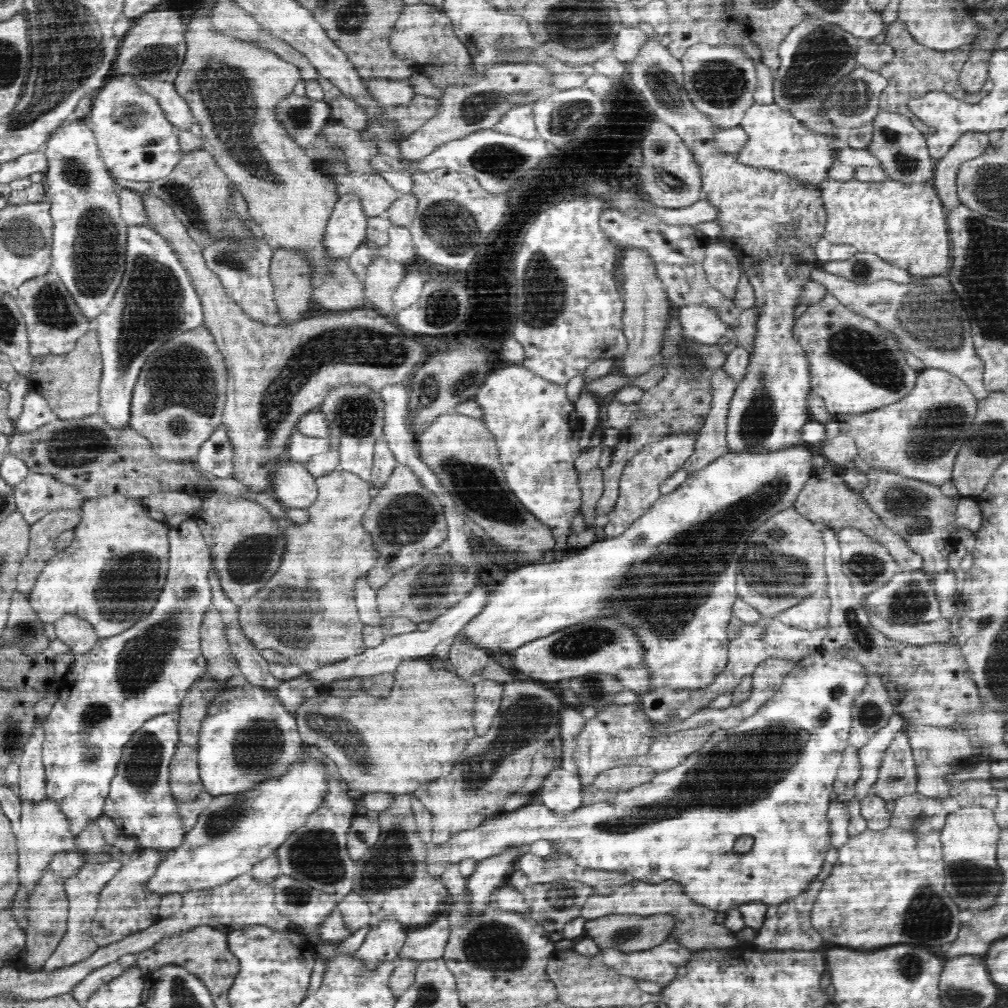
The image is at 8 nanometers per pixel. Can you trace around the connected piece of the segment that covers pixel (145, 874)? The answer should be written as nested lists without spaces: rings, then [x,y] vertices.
[[[143,849],[124,858],[123,865],[116,875],[101,890],[98,900],[99,908],[90,927],[91,937],[99,947],[122,940],[125,936],[151,927],[158,922],[160,894],[146,891],[146,881],[154,876],[156,867],[162,862],[162,853],[158,849]]]

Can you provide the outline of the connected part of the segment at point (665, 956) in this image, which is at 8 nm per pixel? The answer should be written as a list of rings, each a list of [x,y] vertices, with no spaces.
[[[669,939],[654,948],[638,952],[620,952],[612,948],[612,950],[602,952],[602,958],[606,965],[622,976],[660,983],[660,986],[665,987],[676,976],[678,967],[690,960],[693,952],[694,950],[684,948],[677,941]]]

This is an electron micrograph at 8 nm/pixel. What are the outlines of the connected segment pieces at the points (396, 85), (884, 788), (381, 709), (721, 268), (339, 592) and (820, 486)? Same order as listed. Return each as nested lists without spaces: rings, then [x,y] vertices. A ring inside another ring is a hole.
[[[382,78],[364,79],[364,83],[366,83],[366,87],[368,87],[371,96],[382,107],[388,107],[390,104],[396,106],[396,104],[412,102],[415,98],[415,93],[408,81],[409,78],[402,79],[401,81]]]
[[[905,730],[893,738],[884,751],[878,780],[870,791],[870,794],[880,796],[886,803],[917,792],[918,771],[908,739]]]
[[[432,657],[402,660],[402,662],[398,664],[397,670],[394,672],[395,682],[388,698],[376,698],[370,696],[364,690],[348,698],[328,696],[322,693],[304,700],[304,702],[298,706],[298,710],[296,710],[296,720],[300,738],[305,744],[317,745],[320,751],[326,754],[330,760],[338,764],[338,770],[340,770],[342,778],[348,782],[348,788],[350,788],[350,790],[362,790],[362,792],[366,793],[386,793],[390,795],[413,794],[418,788],[428,786],[430,782],[434,782],[436,778],[449,776],[454,762],[456,762],[458,756],[464,752],[468,740],[472,740],[472,738],[476,736],[476,734],[474,734],[474,726],[472,726],[472,710],[474,710],[474,692],[472,692],[472,690],[474,690],[474,682],[463,679],[454,671],[447,671],[446,669],[434,670],[434,668],[432,668],[432,660]]]
[[[711,241],[706,246],[703,269],[707,281],[729,300],[736,298],[736,289],[741,279],[741,267],[737,256],[728,244]]]
[[[341,469],[315,479],[318,496],[306,508],[308,520],[283,530],[286,548],[278,571],[237,610],[242,634],[249,638],[252,646],[260,651],[266,648],[278,651],[288,661],[304,669],[340,662],[362,654],[367,649],[363,641],[364,624],[356,608],[354,586],[378,564],[380,556],[372,544],[372,536],[362,526],[362,518],[373,499],[368,493],[369,481]]]
[[[837,474],[832,475],[826,480],[818,479],[814,476],[810,477],[808,482],[804,484],[804,488],[798,492],[798,498],[794,502],[794,508],[808,520],[819,525],[824,524],[829,528],[840,530],[840,528],[857,528],[870,538],[874,538],[880,544],[883,544],[888,549],[888,552],[896,558],[900,570],[920,570],[922,562],[920,560],[906,560],[908,556],[900,556],[898,548],[902,548],[903,540],[900,540],[894,531],[890,530],[880,520],[878,515],[870,509],[870,505],[866,503],[866,499],[859,492],[853,491],[842,479],[842,476]],[[896,548],[896,550],[894,550]]]

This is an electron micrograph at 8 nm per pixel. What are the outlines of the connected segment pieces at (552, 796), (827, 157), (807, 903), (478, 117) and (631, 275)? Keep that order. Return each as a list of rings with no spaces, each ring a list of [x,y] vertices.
[[[560,765],[545,778],[539,791],[540,803],[560,817],[572,815],[583,806],[580,778]]]
[[[754,103],[740,122],[740,131],[748,135],[748,142],[740,148],[736,157],[738,163],[756,168],[774,169],[804,183],[819,185],[827,178],[828,169],[835,164],[838,148],[833,146],[835,136],[818,134],[808,130],[797,118],[772,104]]]
[[[831,848],[825,854],[824,866],[822,872],[816,876],[810,886],[804,889],[804,892],[798,893],[792,900],[786,900],[780,906],[770,906],[768,914],[766,914],[766,922],[762,926],[762,930],[758,932],[758,938],[752,942],[764,950],[818,950],[822,948],[822,937],[820,933],[810,924],[810,910],[812,904],[816,900],[818,890],[822,888],[822,882],[826,880],[826,876],[830,876],[832,866],[836,864],[838,858],[838,848]]]
[[[496,64],[486,70],[482,78],[479,78],[475,68],[472,68],[472,71],[474,82],[470,86],[448,86],[439,100],[436,114],[399,143],[400,157],[413,161],[421,160],[450,140],[464,138],[478,130],[494,129],[512,106],[534,104],[554,92],[550,70],[538,64]]]
[[[629,248],[630,250],[624,251],[622,262],[618,262],[624,274],[620,289],[624,302],[623,332],[627,339],[627,350],[622,357],[622,372],[628,377],[637,377],[660,362],[662,342],[670,322],[672,307],[664,285],[656,274],[654,259],[650,257],[648,251]]]

